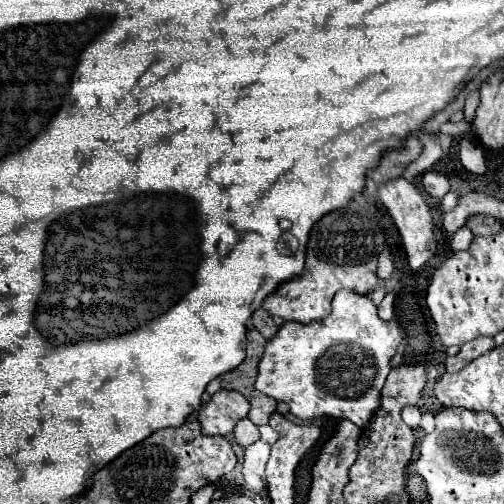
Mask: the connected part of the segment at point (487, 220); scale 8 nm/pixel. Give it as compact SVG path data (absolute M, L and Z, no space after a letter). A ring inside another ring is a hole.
M472 216L466 224L474 236L488 236L488 234L496 234L500 232L502 224L500 220L492 218L492 216Z

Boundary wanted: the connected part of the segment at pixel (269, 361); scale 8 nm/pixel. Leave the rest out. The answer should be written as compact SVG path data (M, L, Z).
M340 290L336 296L334 296L334 302L332 302L332 314L324 320L318 320L318 322L310 322L310 324L300 324L300 322L284 322L282 328L278 330L278 334L268 340L266 344L266 350L264 350L264 356L260 360L260 366L258 366L258 378L256 378L256 390L260 390L262 394L266 396L272 396L280 402L286 402L290 406L290 412L300 418L300 420L316 420L316 418L322 418L322 416L330 416L330 418L338 418L338 420L350 420L354 422L358 428L366 426L370 420L372 420L372 414L376 412L378 408L378 402L380 402L380 390L386 382L386 376L390 374L392 370L392 358L396 356L398 352L398 346L400 346L400 340L402 340L402 330L400 330L400 324L396 320L388 320L384 322L378 312L376 312L376 304L370 300L370 296L360 296L352 290Z

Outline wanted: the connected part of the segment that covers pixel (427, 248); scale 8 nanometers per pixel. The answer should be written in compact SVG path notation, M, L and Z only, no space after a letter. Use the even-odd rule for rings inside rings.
M404 178L386 182L380 186L380 202L384 204L384 208L388 210L388 214L392 216L404 248L406 248L406 256L408 256L408 264L414 272L418 272L434 254L436 254L436 238L434 238L434 222L432 222L432 214L430 208L426 204L426 200L422 198L422 194L414 188L414 184L410 184Z

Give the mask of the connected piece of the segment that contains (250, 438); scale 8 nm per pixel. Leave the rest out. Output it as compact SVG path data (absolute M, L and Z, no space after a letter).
M242 418L242 420L234 426L234 440L236 440L242 448L254 444L258 438L260 438L258 428L256 428L248 418Z

